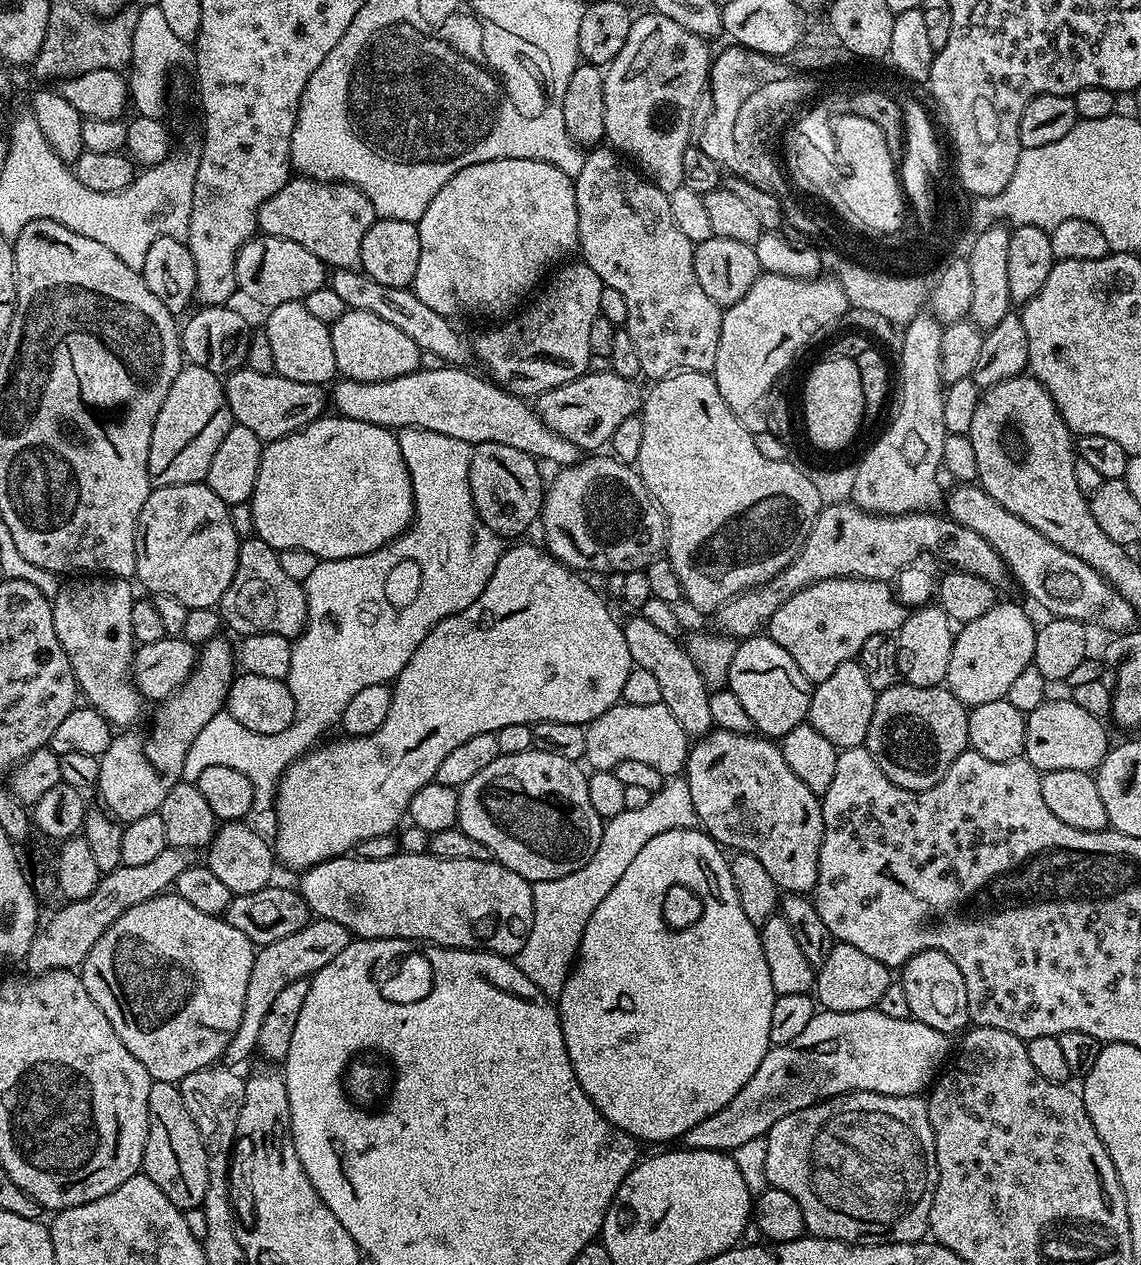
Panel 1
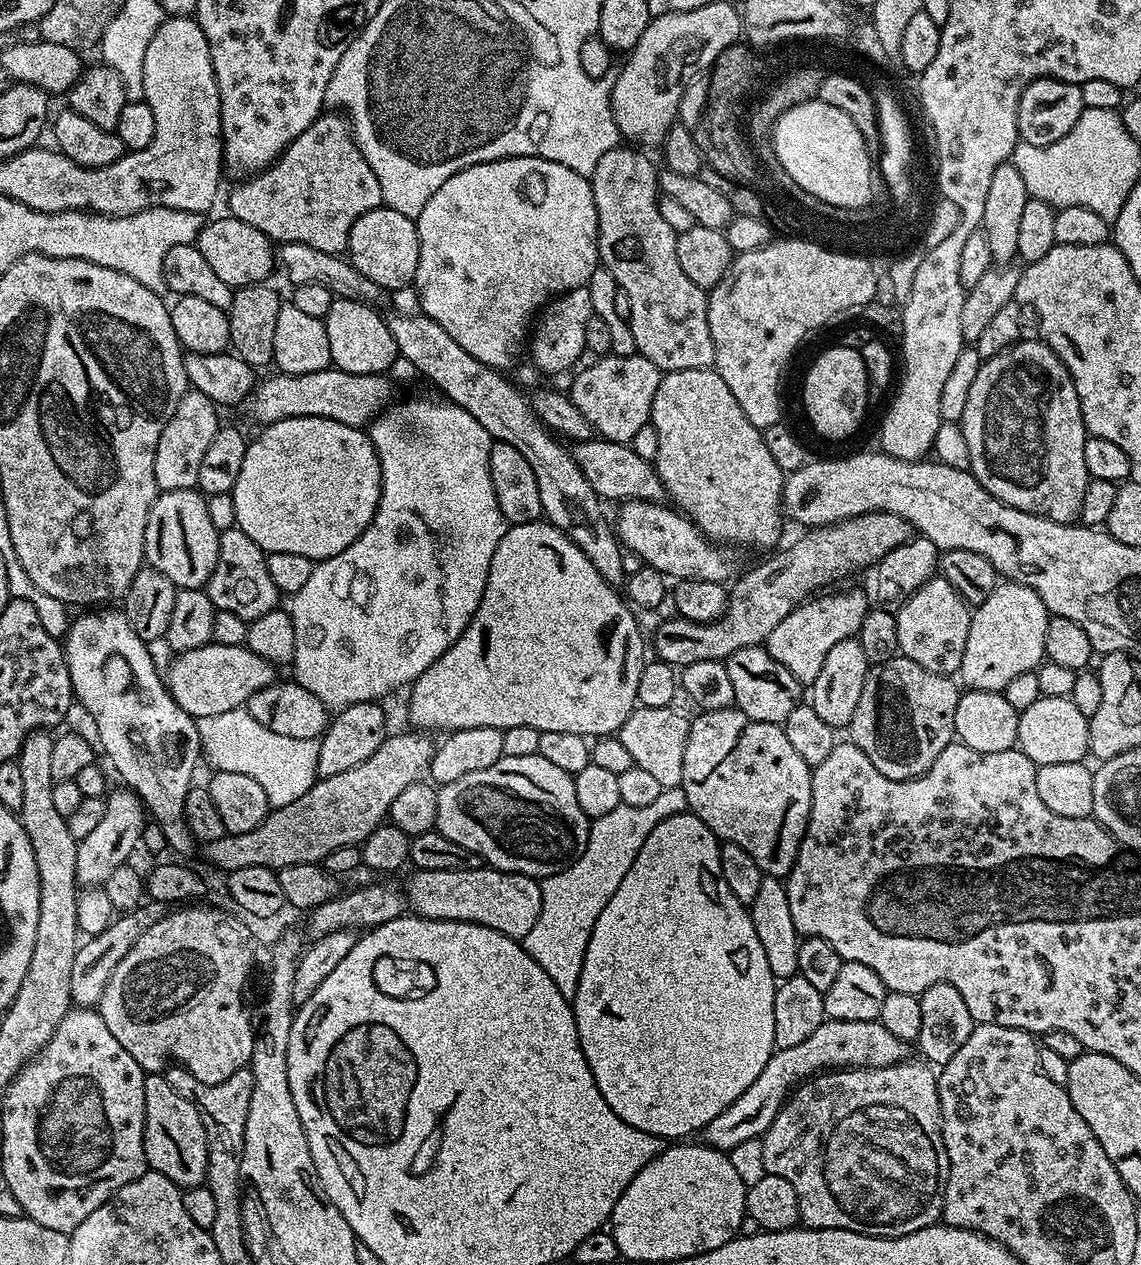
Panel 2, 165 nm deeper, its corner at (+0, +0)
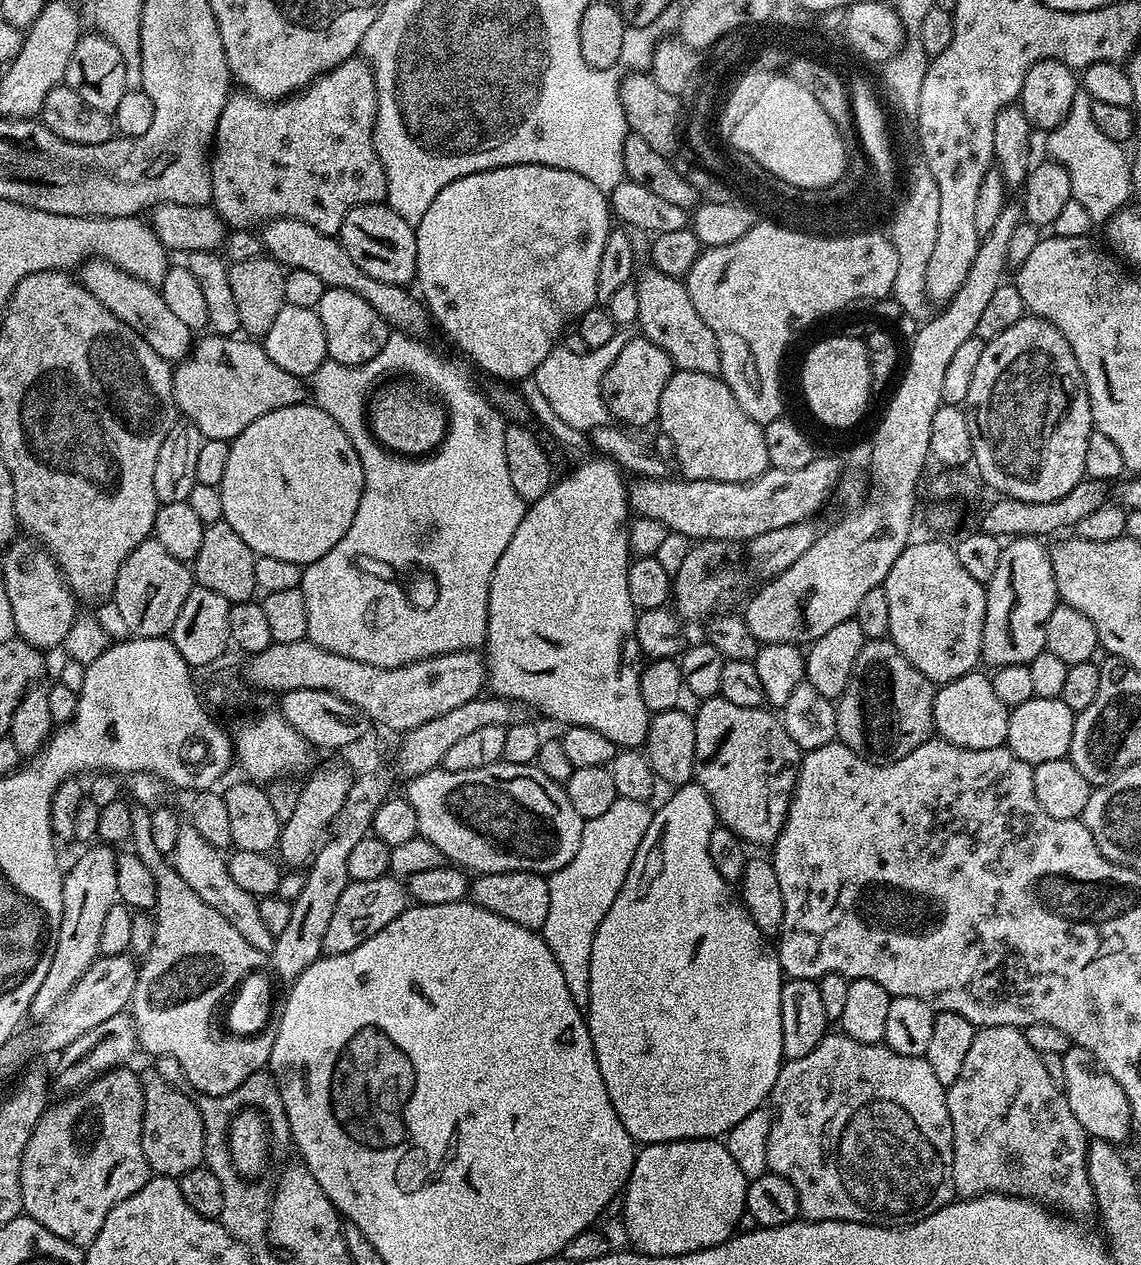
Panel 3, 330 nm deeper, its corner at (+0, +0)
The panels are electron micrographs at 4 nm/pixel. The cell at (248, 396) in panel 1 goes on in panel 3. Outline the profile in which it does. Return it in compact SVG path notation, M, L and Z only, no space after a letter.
M87 259L78 268L78 279L98 302L102 302L123 324L130 326L163 360L179 362L192 350L194 332L181 322L162 298L159 287L132 277L104 259Z

